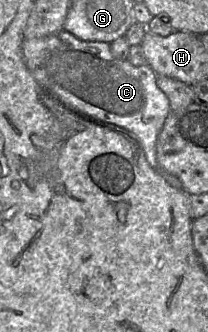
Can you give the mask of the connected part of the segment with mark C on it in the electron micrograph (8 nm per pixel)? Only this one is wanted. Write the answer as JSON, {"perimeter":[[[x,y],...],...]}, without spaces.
{"perimeter":[[[66,30],[24,39],[24,62],[35,80],[69,109],[89,118],[116,125],[131,133],[140,143],[148,163],[158,168],[156,144],[164,121],[170,112],[167,96],[156,85],[157,75],[148,65],[134,66],[127,59],[115,58],[107,42],[80,40]]]}

